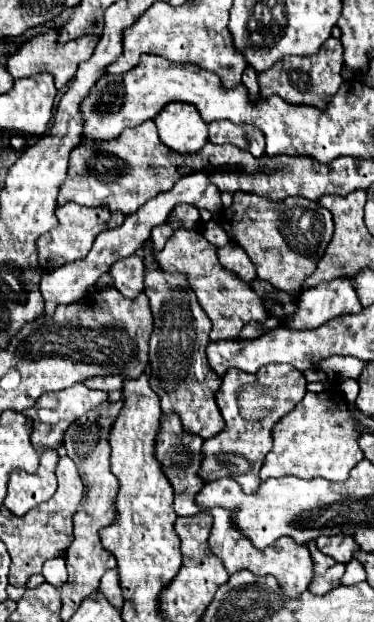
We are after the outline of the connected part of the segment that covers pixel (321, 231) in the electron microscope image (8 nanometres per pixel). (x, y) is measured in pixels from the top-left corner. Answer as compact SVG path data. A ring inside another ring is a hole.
M235 193L233 205L229 209L223 209L215 217L215 221L225 229L231 241L235 241L239 247L245 249L245 253L257 267L257 277L271 283L273 287L279 287L279 291L301 291L303 289L303 279L307 279L307 275L315 271L317 261L323 257L323 251L333 235L331 213L325 207L319 207L315 201L309 201L303 197L271 201L259 195L251 195L251 193Z

